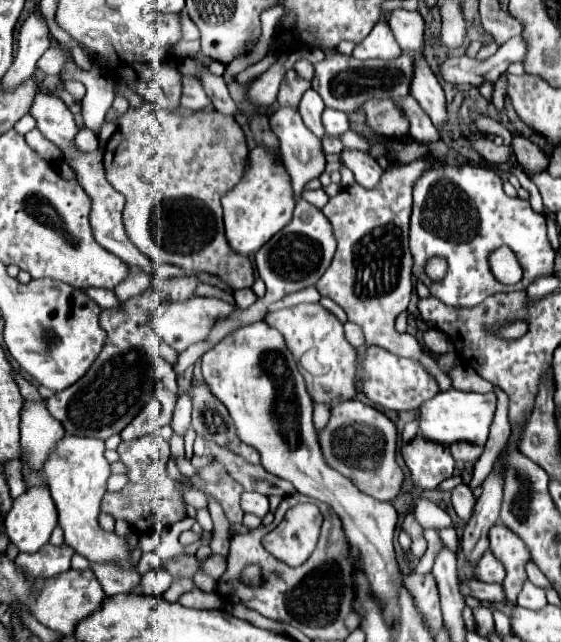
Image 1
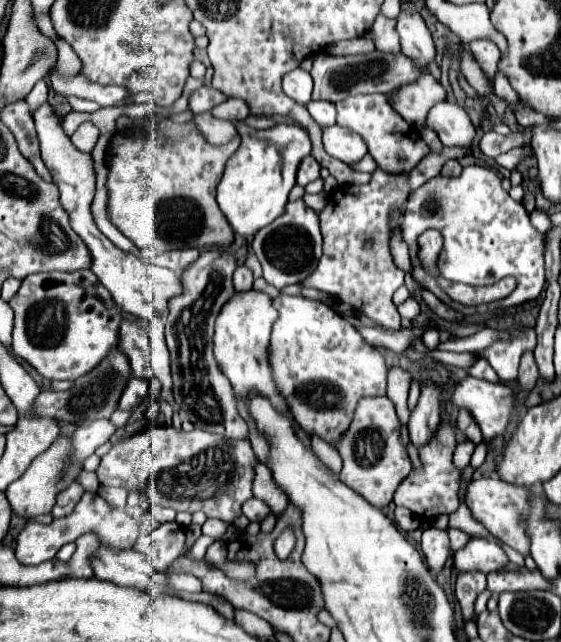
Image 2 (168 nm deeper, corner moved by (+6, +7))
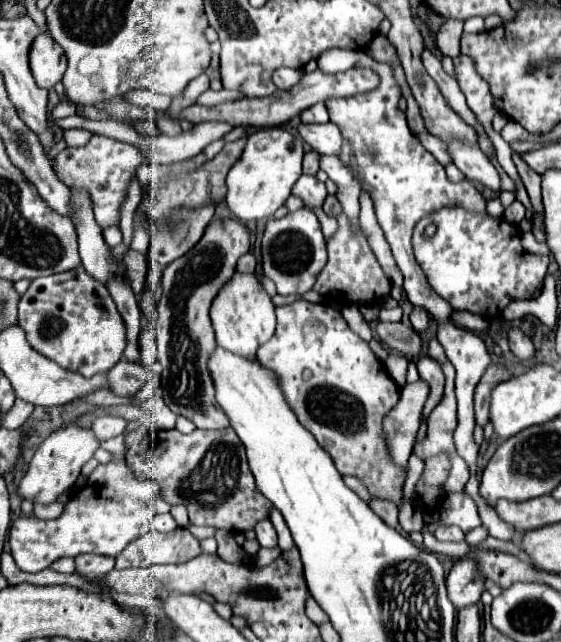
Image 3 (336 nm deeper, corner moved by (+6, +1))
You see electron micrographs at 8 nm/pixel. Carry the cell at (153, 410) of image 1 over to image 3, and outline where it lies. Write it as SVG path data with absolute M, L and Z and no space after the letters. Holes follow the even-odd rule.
M121 360L121 362L117 362L117 366L113 366L113 370L109 370L107 378L111 384L111 392L115 396L131 398L145 386L147 370L143 364L133 364L133 362Z

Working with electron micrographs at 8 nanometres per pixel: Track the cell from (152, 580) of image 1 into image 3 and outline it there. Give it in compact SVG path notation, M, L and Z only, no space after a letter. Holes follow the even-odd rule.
M177 528L169 534L149 530L117 556L115 568L123 570L131 566L145 568L151 564L179 564L195 558L197 554L201 554L199 540L187 528Z

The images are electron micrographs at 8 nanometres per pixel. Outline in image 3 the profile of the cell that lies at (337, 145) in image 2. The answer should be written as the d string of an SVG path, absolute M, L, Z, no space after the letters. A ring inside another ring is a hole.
M333 122L301 124L299 134L303 136L303 140L313 150L317 150L319 154L331 154L331 156L337 156L341 152L341 146L343 146L343 140L345 140L339 126L333 124Z

